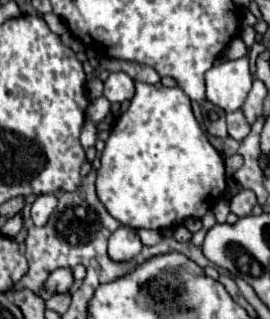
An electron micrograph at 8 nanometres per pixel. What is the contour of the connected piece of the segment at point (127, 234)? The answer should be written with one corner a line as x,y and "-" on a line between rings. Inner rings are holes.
120,225
108,239
108,255
116,261
132,259
134,255
140,253
142,241
138,237
138,231
134,227

